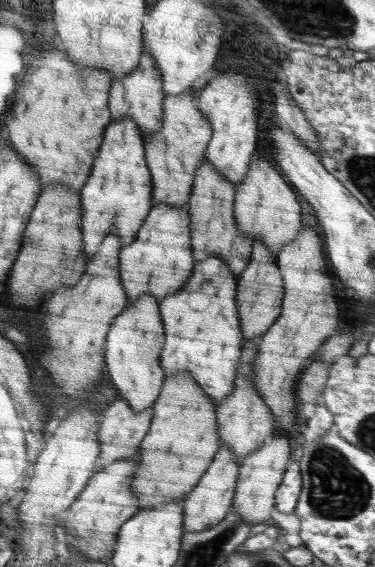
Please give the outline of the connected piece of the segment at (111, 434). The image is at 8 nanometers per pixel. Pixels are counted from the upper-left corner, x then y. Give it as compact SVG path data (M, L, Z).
M124 399L116 400L109 405L101 416L100 428L98 428L101 452L95 463L96 470L138 453L153 416L152 407L134 411Z

